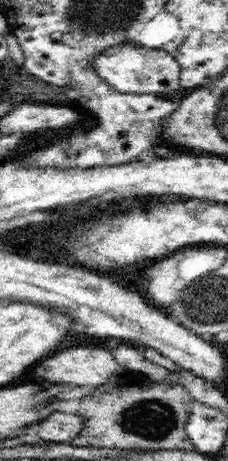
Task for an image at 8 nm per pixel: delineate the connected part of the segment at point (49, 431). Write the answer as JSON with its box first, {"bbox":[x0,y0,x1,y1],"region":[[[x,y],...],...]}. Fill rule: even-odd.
{"bbox":[35,412,83,443],"region":[[[55,412],[47,420],[43,420],[39,428],[35,428],[43,440],[59,443],[69,443],[72,438],[79,436],[79,432],[83,429],[79,414],[63,414],[63,412]]]}

